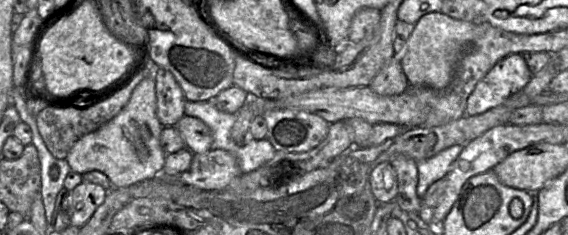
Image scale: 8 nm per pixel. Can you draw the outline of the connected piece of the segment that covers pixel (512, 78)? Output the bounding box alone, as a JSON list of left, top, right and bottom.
[465,54,532,115]

